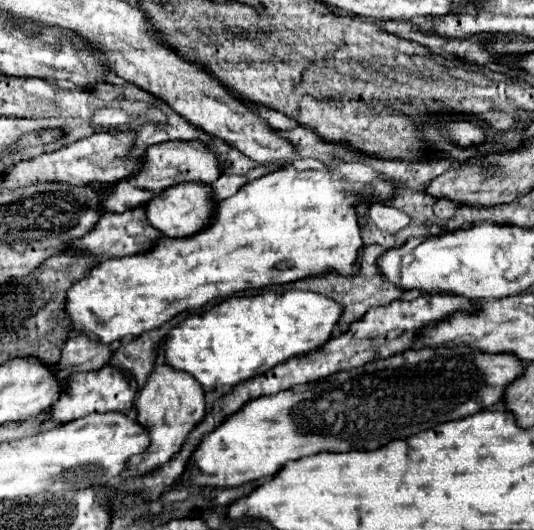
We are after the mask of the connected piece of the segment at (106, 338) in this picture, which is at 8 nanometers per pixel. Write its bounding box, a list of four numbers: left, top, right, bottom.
[66,160,396,344]

